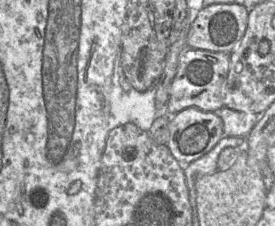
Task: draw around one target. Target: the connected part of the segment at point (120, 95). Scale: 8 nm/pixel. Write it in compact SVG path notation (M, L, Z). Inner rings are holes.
M112 85L110 92L109 131L126 123L133 123L148 132L156 117L156 86L139 92L124 91L121 85Z

